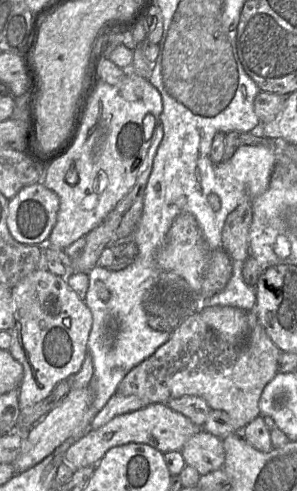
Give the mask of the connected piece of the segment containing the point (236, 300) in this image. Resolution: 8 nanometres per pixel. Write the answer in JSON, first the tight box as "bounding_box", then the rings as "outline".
{"bounding_box":[200,262,256,311],"outline":[[[232,262],[232,274],[223,290],[200,301],[200,306],[232,306],[245,311],[251,310],[256,304],[255,287],[247,284],[242,275],[243,262]]]}

